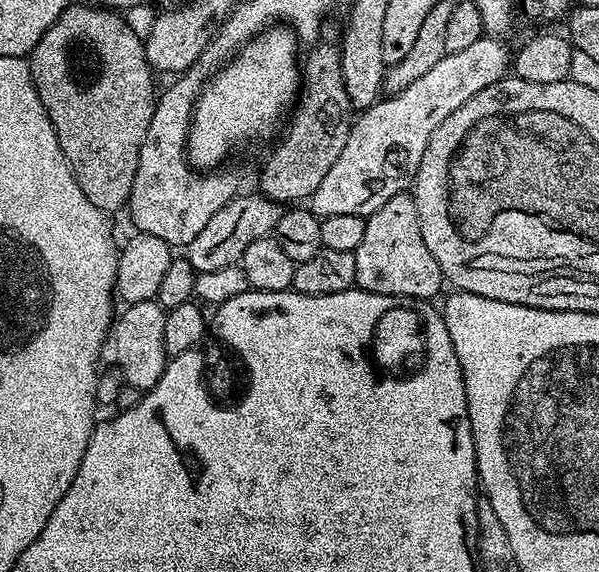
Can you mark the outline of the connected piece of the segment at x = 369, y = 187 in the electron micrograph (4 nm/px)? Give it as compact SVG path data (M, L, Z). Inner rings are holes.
M485 35L478 43L466 47L466 51L454 51L447 53L426 75L421 75L417 81L410 83L406 91L398 91L383 99L375 101L369 109L363 110L353 120L352 130L346 141L341 155L335 160L334 165L322 178L322 183L314 191L310 198L310 208L317 217L323 219L330 215L358 215L367 219L390 195L398 195L405 192L415 182L416 172L422 163L422 155L426 155L426 143L430 143L430 135L438 128L438 123L446 119L446 115L454 115L466 99L474 99L478 91L482 91L487 85L493 85L509 76L510 73L510 49L492 35Z

